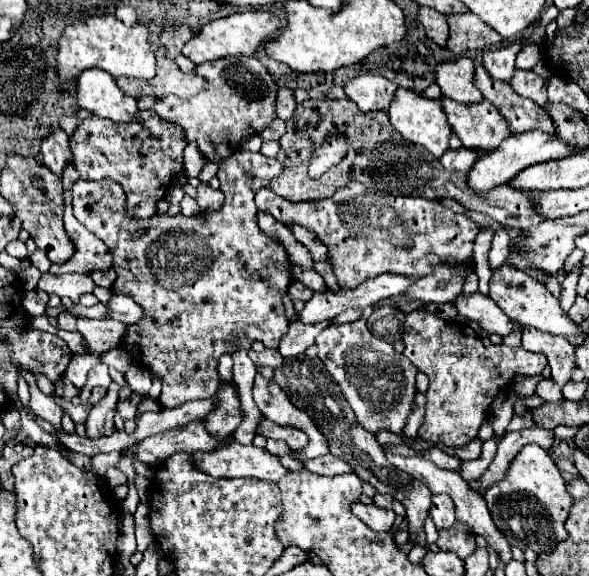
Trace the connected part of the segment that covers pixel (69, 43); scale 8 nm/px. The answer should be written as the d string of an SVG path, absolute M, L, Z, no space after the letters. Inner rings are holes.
M91 16L83 21L68 25L58 42L58 68L56 74L60 76L60 90L68 90L76 86L76 78L88 66L96 66L100 70L110 72L114 78L128 76L150 80L156 74L154 52L148 44L148 30L144 26L126 26L114 16Z

